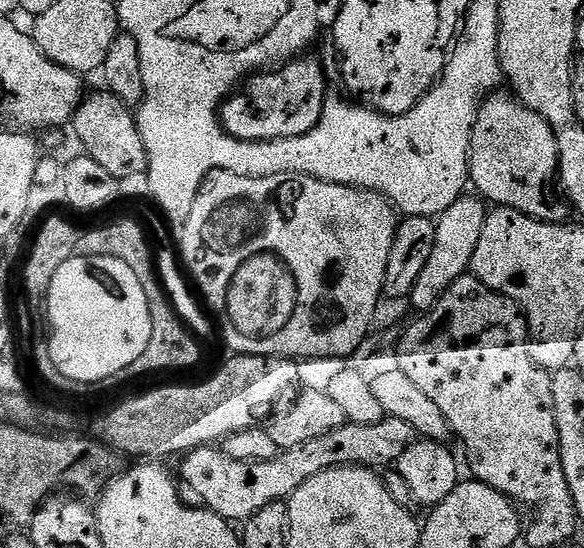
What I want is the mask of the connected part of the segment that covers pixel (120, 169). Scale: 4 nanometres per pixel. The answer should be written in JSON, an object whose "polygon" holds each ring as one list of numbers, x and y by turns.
{"polygon":[[100,91,93,93,82,100,81,106,75,111,71,122,71,130,81,140,84,156,95,159,111,171,118,179,137,177,149,168,147,151,143,147,143,139,139,135,137,118,134,110,123,104,113,93]]}

